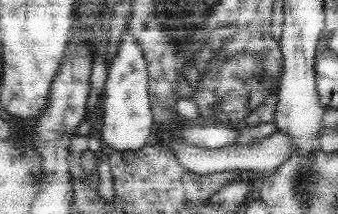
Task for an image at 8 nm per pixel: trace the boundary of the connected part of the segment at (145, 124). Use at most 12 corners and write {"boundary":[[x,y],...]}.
{"boundary":[[125,30],[108,68],[104,147],[154,139],[148,62]]}

